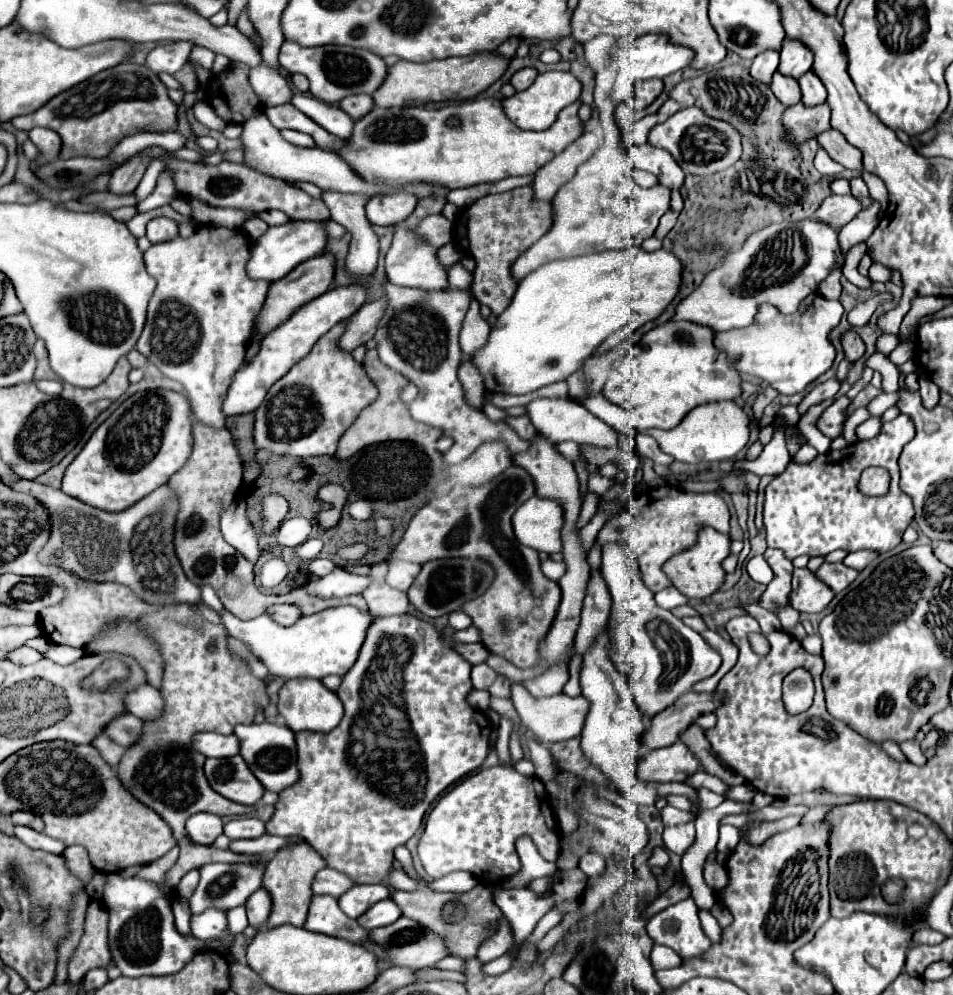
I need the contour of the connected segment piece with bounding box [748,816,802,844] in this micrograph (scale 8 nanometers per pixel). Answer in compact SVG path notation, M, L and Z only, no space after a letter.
M786 816L786 818L776 820L776 822L760 822L756 828L752 828L752 830L748 832L748 842L750 842L750 844L762 844L762 842L764 842L766 838L770 838L772 834L798 826L798 824L800 824L800 818L802 818L802 816Z

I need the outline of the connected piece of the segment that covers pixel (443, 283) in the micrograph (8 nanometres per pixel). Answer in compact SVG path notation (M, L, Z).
M402 228L394 232L394 242L386 254L386 276L392 284L408 286L408 288L422 288L422 290L446 290L448 288L446 272L436 260L436 250L430 244L418 240L412 230L402 230Z

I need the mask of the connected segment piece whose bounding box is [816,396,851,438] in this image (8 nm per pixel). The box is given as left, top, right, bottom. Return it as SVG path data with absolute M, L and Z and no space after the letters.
M840 396L822 413L818 419L817 428L828 438L836 438L843 432L843 424L846 420L846 406L851 404L848 396Z

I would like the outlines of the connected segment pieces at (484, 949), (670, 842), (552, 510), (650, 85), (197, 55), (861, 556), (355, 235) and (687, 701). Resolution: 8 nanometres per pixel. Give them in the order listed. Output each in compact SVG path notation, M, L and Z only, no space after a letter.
M502 920L498 932L492 938L484 940L482 946L478 948L478 960L482 964L496 960L498 956L506 954L510 950L510 946L512 946L512 932L510 932L510 926L508 926L508 920Z
M694 820L664 828L664 846L676 852L678 856L682 856L692 842L694 842Z
M538 496L526 500L512 516L512 526L518 542L546 554L562 550L562 522L560 504Z
M646 80L636 84L636 98L640 100L642 106L652 104L660 92L662 92L662 80Z
M196 46L196 48L192 50L192 54L190 54L190 62L198 62L198 64L204 66L204 68L212 68L214 58L216 58L216 54L214 54L212 50L200 48L200 46Z
M864 550L864 552L850 552L850 554L846 556L844 564L860 572L860 570L864 570L874 558L878 558L878 552L868 552L868 550Z
M324 192L322 194L324 204L330 208L330 218L338 224L342 224L350 234L352 234L352 242L348 248L348 256L346 256L346 272L352 274L356 280L362 278L372 278L376 272L376 264L378 264L378 236L372 230L372 224L366 218L364 206L366 206L366 196L362 194L342 194L342 192Z
M688 692L672 704L672 708L664 708L664 712L658 712L650 726L642 732L642 750L654 750L664 748L674 742L678 742L680 732L694 722L696 716L704 712L716 710L716 696L712 694L694 694Z

